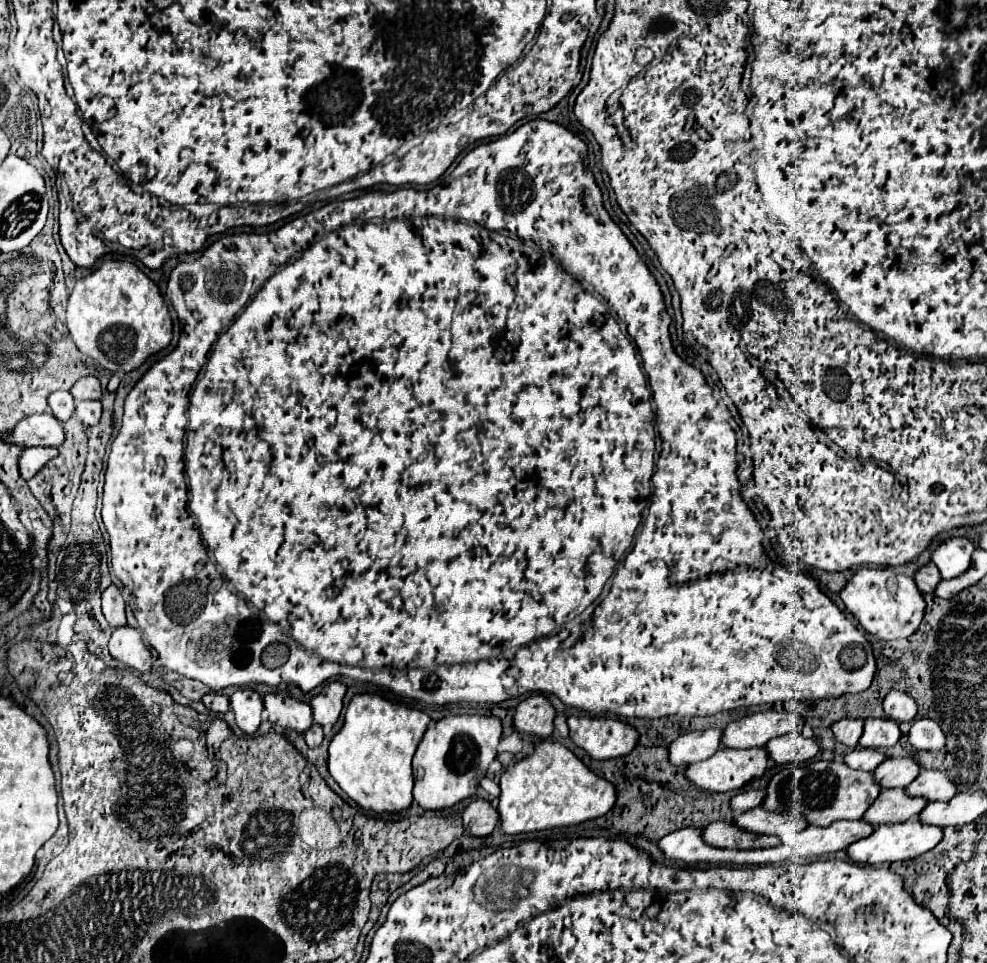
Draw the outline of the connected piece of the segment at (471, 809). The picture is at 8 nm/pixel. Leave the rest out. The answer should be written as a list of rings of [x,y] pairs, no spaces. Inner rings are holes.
[[[477,798],[463,810],[463,826],[473,836],[489,836],[497,826],[497,822],[499,822],[499,812],[489,800]]]

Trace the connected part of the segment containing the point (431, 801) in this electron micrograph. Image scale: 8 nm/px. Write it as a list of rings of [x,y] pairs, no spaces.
[[[445,716],[433,728],[427,728],[413,756],[415,788],[413,798],[425,810],[443,810],[471,798],[479,780],[497,756],[497,744],[503,726],[495,716]]]

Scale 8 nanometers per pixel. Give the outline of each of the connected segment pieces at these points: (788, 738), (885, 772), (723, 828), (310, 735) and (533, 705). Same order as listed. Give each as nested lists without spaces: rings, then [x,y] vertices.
[[[785,734],[781,738],[773,738],[765,748],[775,764],[807,762],[819,752],[817,740],[805,738],[803,734]]]
[[[887,758],[883,764],[877,766],[873,776],[883,788],[905,788],[919,772],[921,764],[913,758]]]
[[[713,822],[703,830],[703,840],[717,848],[737,848],[737,850],[755,850],[755,848],[769,848],[777,846],[781,840],[777,836],[765,836],[765,834],[751,834],[741,828],[735,828],[735,824],[727,822]]]
[[[313,724],[313,726],[309,728],[309,732],[305,732],[305,740],[307,740],[307,744],[309,744],[311,748],[319,746],[321,740],[323,740],[323,728],[321,728],[319,724]]]
[[[531,694],[515,708],[513,726],[517,732],[537,738],[549,738],[555,730],[555,708],[543,694]]]

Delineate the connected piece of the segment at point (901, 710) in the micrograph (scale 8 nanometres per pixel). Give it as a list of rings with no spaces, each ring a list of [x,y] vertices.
[[[891,690],[883,700],[883,710],[895,722],[911,722],[917,714],[917,704],[907,692]]]

